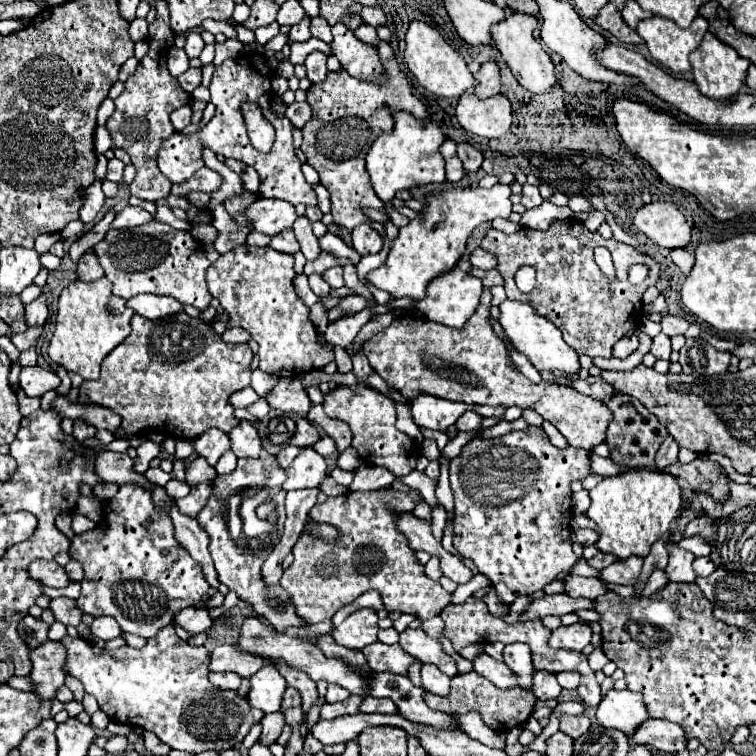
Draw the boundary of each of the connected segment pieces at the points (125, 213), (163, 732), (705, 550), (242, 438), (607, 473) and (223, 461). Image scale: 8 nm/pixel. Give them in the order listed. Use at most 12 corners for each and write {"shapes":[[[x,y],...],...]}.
{"shapes":[[[127,205],[113,227],[137,227],[153,219],[145,209]],[[173,625],[143,649],[69,635],[67,673],[113,721],[189,753],[265,717]],[[701,535],[685,537],[679,547],[695,557],[711,553],[711,545]],[[251,423],[231,429],[231,451],[239,459],[261,457],[261,439]],[[589,453],[589,471],[601,477],[625,473],[631,467]],[[231,451],[215,465],[219,475],[231,473],[237,467],[237,457]]]}

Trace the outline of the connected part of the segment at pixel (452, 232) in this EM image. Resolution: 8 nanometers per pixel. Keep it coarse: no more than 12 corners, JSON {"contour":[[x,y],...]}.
{"contour":[[509,185],[449,187],[367,281],[423,299],[477,225],[511,215]]}

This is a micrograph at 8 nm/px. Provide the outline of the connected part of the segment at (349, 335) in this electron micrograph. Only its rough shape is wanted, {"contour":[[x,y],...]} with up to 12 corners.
{"contour":[[389,305],[363,309],[327,327],[325,341],[347,349],[361,327]]}

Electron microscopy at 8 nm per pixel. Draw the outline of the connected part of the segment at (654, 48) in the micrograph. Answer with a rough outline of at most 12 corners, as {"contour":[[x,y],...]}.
{"contour":[[665,17],[635,31],[653,59],[673,73],[691,71],[689,53],[709,23],[697,17],[679,29]]}

